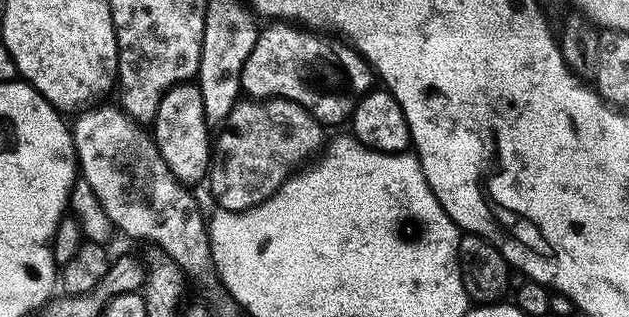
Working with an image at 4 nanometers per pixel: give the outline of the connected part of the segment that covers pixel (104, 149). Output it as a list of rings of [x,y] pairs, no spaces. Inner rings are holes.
[[[101,104],[98,106],[90,107],[89,109],[82,111],[76,118],[76,122],[72,123],[72,138],[74,140],[74,148],[77,166],[80,175],[89,182],[97,200],[99,200],[105,214],[107,214],[112,227],[119,231],[121,230],[125,235],[135,238],[137,240],[145,240],[159,246],[166,254],[164,254],[168,261],[175,262],[180,268],[184,270],[184,273],[188,276],[203,276],[212,269],[214,262],[211,254],[211,239],[210,231],[205,219],[201,214],[201,210],[194,198],[194,196],[188,191],[190,190],[184,183],[180,182],[177,177],[169,170],[169,166],[165,164],[164,158],[160,154],[160,150],[156,147],[154,137],[146,130],[140,123],[137,123],[129,117],[124,111],[117,106],[103,106],[107,104]]]

